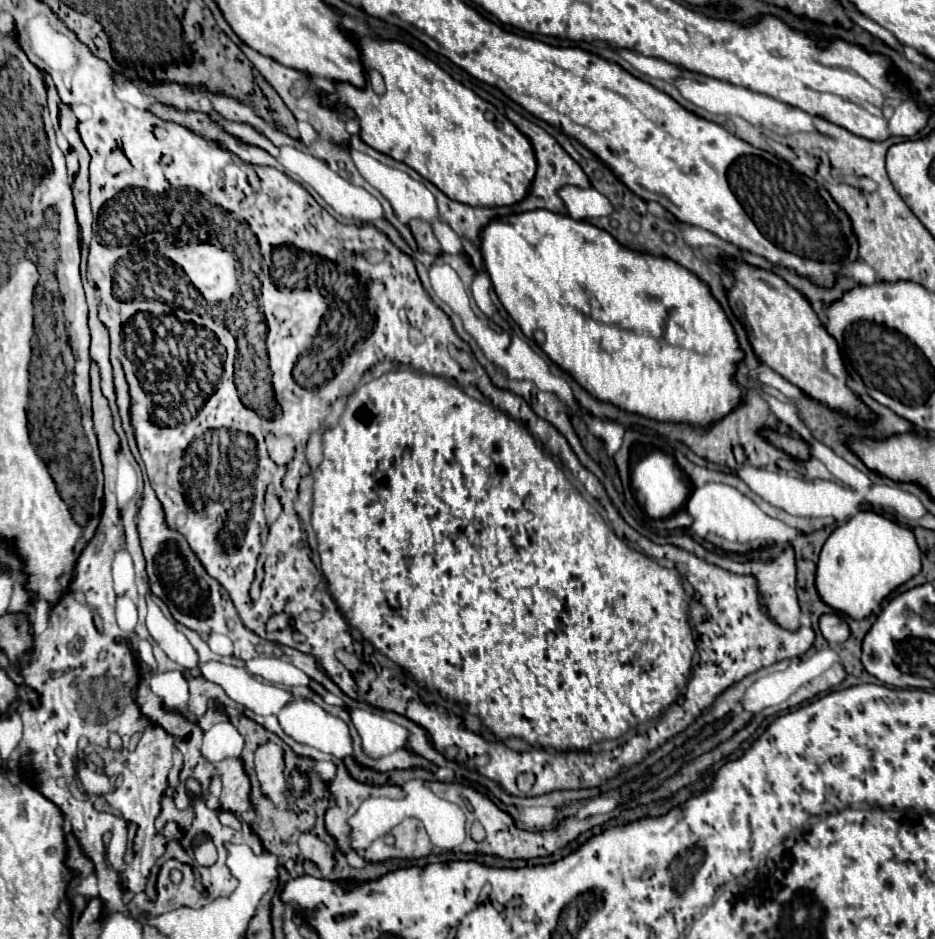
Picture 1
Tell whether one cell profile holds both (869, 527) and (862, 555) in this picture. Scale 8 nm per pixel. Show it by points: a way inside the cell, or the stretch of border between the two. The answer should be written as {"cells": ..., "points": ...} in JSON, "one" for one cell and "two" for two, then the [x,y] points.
{"cells":"one","points":[[858,540]]}

